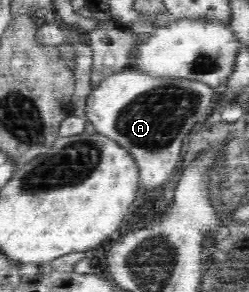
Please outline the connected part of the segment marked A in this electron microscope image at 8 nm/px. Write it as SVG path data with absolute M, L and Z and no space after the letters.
M126 67L100 82L86 100L86 121L97 133L122 146L139 168L145 195L152 195L176 169L182 141L196 123L205 123L217 95L209 85L192 78L160 76Z

